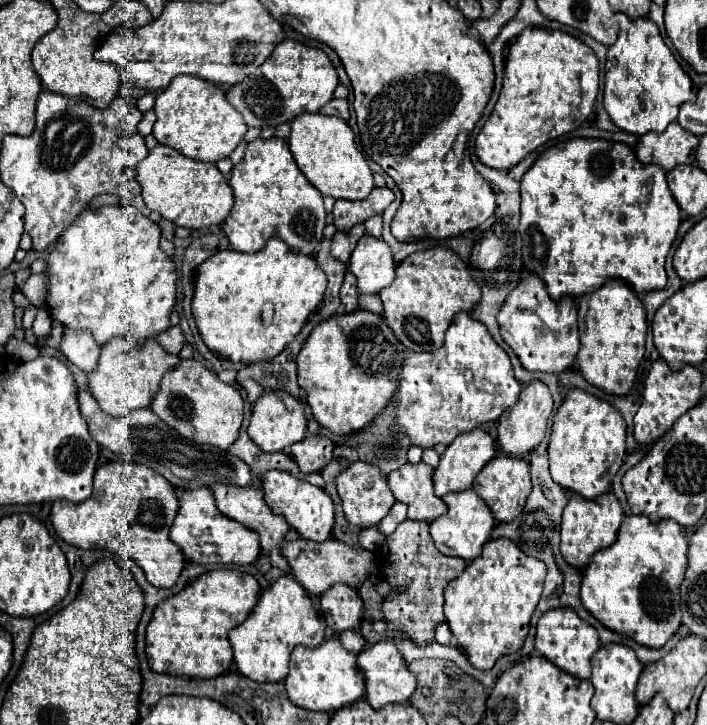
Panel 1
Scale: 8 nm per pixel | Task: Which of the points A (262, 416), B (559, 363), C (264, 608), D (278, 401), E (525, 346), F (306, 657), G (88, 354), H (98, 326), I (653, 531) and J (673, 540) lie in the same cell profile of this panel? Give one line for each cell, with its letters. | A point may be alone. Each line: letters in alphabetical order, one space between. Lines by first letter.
A D
B E
C
F
G
H
I J

